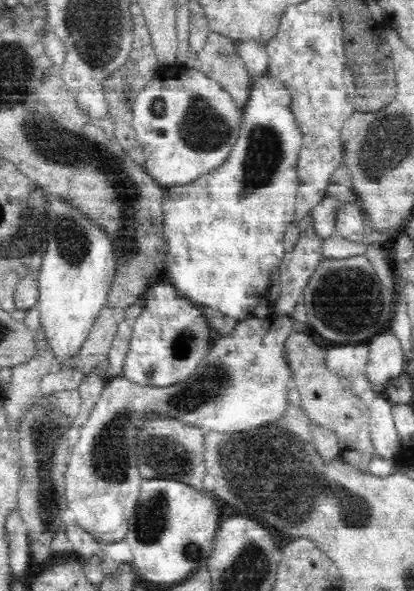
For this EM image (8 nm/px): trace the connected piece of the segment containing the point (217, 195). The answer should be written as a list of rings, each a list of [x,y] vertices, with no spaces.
[[[269,69],[262,71],[262,75],[251,81],[248,97],[242,105],[242,123],[241,130],[233,145],[230,155],[220,166],[210,171],[208,175],[202,175],[200,179],[188,185],[165,186],[161,189],[162,194],[162,220],[163,220],[163,239],[166,241],[167,253],[165,256],[165,271],[171,277],[171,281],[178,289],[181,289],[186,296],[193,299],[201,306],[220,311],[226,317],[234,320],[236,323],[254,317],[254,310],[262,299],[270,300],[271,287],[276,284],[276,275],[278,275],[280,264],[284,255],[287,253],[285,247],[285,231],[287,224],[294,221],[297,216],[296,203],[298,201],[298,187],[300,186],[300,175],[298,175],[298,155],[301,150],[301,129],[298,129],[298,123],[294,112],[292,111],[292,93],[287,86],[285,79],[280,79],[277,75],[272,75]]]

